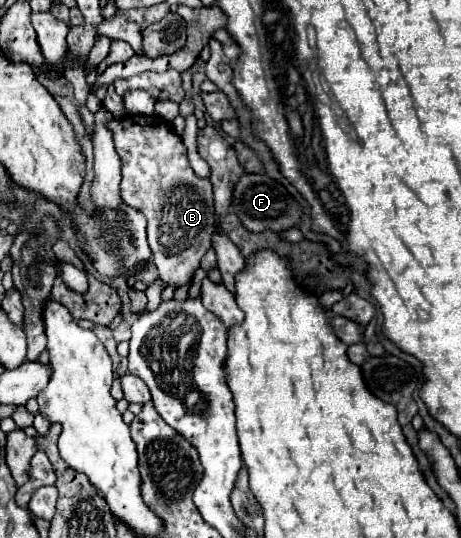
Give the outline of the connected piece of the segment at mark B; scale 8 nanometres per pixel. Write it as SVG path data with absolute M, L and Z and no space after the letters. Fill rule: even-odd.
M127 114L121 120L113 120L109 124L115 140L115 150L121 156L123 164L123 180L121 180L121 198L127 206L137 208L147 218L147 238L153 252L153 262L159 268L159 276L165 286L181 288L191 282L195 270L199 268L201 258L211 248L211 234L215 228L215 212L213 212L213 192L211 182L199 178L189 166L187 148L181 138L171 132L173 128L159 116L131 116Z

